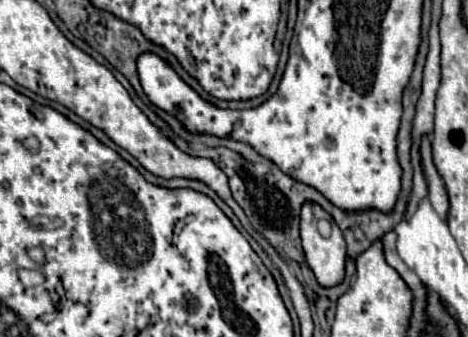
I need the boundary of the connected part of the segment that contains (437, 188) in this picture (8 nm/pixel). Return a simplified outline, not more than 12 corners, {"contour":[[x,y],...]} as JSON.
{"contour":[[422,137],[420,157],[430,201],[442,219],[448,213],[448,195]]}

